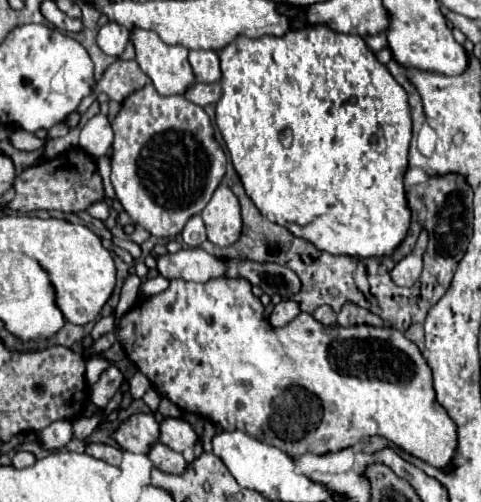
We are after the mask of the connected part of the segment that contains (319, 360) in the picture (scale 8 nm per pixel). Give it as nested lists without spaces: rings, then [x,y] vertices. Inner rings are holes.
[[[216,277],[206,283],[194,283],[184,279],[172,279],[168,289],[152,295],[148,299],[142,299],[136,303],[126,315],[122,315],[120,325],[116,327],[116,337],[122,343],[128,359],[150,379],[152,387],[162,395],[168,397],[174,405],[178,405],[184,413],[196,413],[208,421],[212,421],[216,427],[224,431],[244,431],[250,437],[274,445],[282,449],[288,455],[324,455],[330,451],[340,451],[346,447],[352,447],[360,443],[362,439],[368,439],[372,435],[384,435],[404,451],[408,451],[414,457],[424,459],[426,463],[438,467],[438,469],[450,469],[450,457],[454,457],[454,445],[456,445],[456,429],[450,417],[446,417],[446,411],[434,401],[434,387],[432,387],[432,373],[426,365],[426,359],[422,357],[420,349],[406,339],[400,331],[388,329],[388,327],[372,327],[372,325],[358,325],[358,333],[346,327],[326,327],[318,323],[310,313],[300,313],[290,325],[282,329],[274,329],[266,315],[264,305],[258,297],[252,293],[252,285],[244,277]]]

